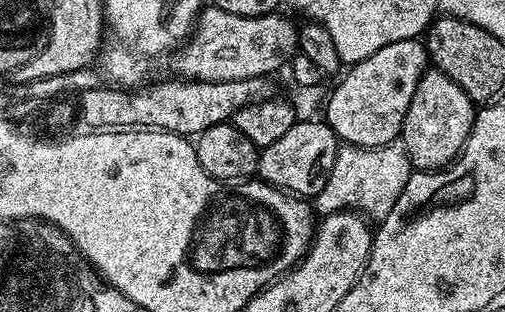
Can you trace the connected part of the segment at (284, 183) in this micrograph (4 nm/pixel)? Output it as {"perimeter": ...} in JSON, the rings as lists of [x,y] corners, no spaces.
{"perimeter":[[[295,120],[294,125],[288,127],[288,131],[284,131],[284,135],[280,135],[280,139],[276,139],[276,143],[265,146],[259,152],[257,176],[268,184],[274,185],[278,189],[284,189],[296,197],[313,199],[324,187],[324,183],[328,179],[328,171],[332,171],[332,163],[336,159],[339,144],[338,136],[334,134],[332,127],[326,124],[325,120]]]}

